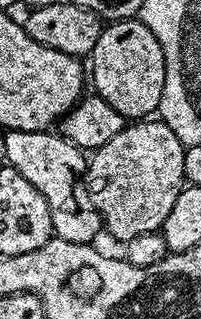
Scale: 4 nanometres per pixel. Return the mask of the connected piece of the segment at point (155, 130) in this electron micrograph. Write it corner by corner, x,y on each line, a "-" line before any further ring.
159,117
128,122
121,133
117,133
117,137
109,137
105,145
94,148
85,172
85,191
91,204
99,212
102,226
113,238
120,241
145,235
150,231
158,232
165,217
169,217
173,210
173,203
183,192
184,186
185,145
177,137
177,133
173,133
173,129
169,129
169,125

